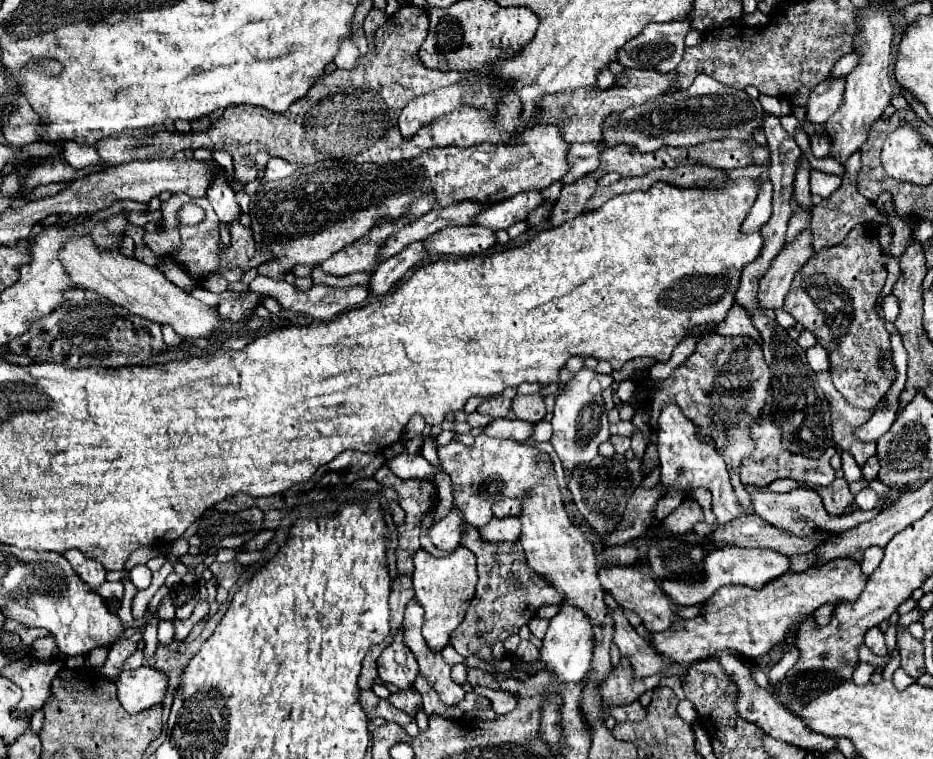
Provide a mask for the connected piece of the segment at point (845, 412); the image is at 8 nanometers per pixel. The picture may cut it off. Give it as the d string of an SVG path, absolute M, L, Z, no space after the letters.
M829 369L817 373L817 381L819 381L819 387L823 389L829 405L831 405L831 429L833 429L835 445L839 445L841 449L849 451L855 457L857 465L863 467L867 463L867 459L875 455L875 443L863 443L853 433L855 433L857 427L867 423L869 415L865 415L865 413L873 415L879 409L887 409L887 401L881 401L871 411L869 409L859 409L859 407L849 405L845 401L845 397L839 395L839 391L831 385Z

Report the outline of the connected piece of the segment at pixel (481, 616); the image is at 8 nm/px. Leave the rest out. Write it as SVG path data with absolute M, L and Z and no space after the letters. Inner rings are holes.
M469 527L463 547L477 553L479 583L477 595L471 601L463 623L451 633L451 643L459 655L469 657L475 655L475 649L481 649L483 645L493 645L497 639L505 641L509 635L519 633L519 629L537 615L539 607L559 605L563 601L563 593L551 589L551 585L547 585L547 581L543 581L543 577L539 577L539 573L527 565L521 543L485 543L479 531Z

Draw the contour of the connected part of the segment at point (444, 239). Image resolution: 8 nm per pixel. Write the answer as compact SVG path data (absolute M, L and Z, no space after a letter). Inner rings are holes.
M479 225L447 227L423 241L429 255L479 255L495 243L495 233Z

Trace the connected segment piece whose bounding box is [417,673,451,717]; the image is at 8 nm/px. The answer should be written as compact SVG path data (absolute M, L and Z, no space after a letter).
M419 673L417 677L417 691L421 693L423 697L423 707L427 711L427 715L433 715L433 713L439 713L443 717L449 717L451 713L451 707L449 705L443 705L443 701L439 701L439 695L435 695L435 689L431 689L431 685L427 685L425 677Z

